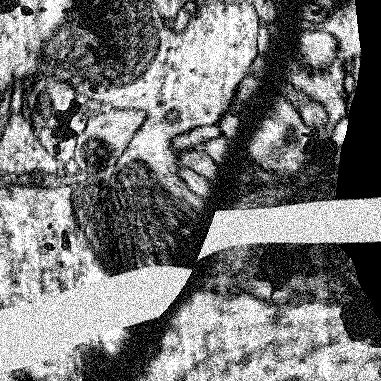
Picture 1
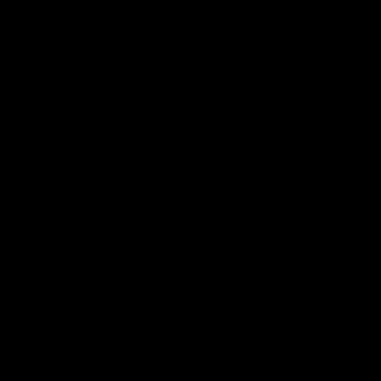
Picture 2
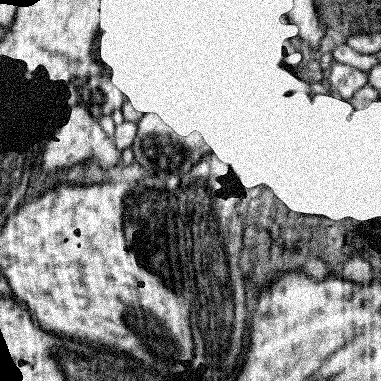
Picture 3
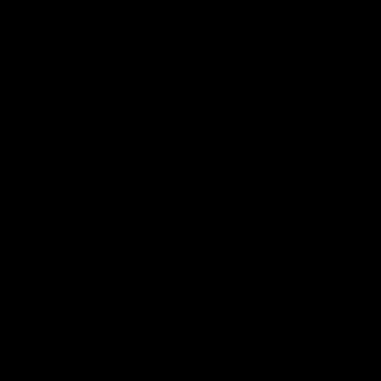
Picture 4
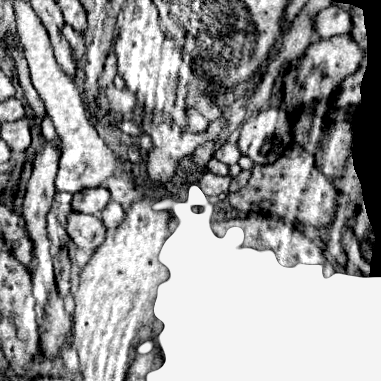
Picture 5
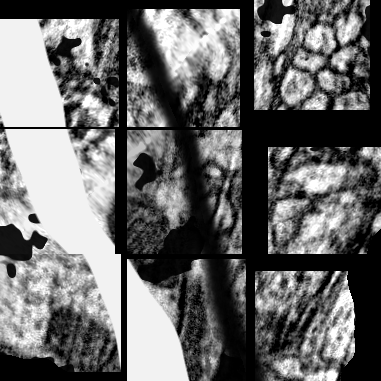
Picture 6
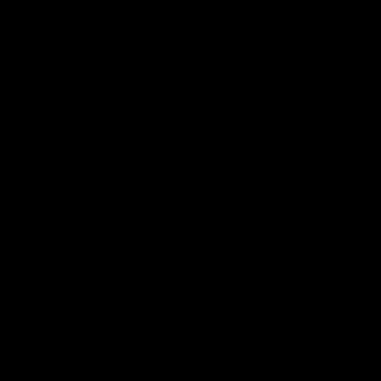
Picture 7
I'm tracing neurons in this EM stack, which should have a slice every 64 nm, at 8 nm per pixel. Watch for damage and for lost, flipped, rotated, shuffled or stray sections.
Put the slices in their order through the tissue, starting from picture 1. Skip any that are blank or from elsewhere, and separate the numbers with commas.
1, 3, 6, 5

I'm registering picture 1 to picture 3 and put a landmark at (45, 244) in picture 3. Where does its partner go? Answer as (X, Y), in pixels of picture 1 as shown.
(20, 236)

